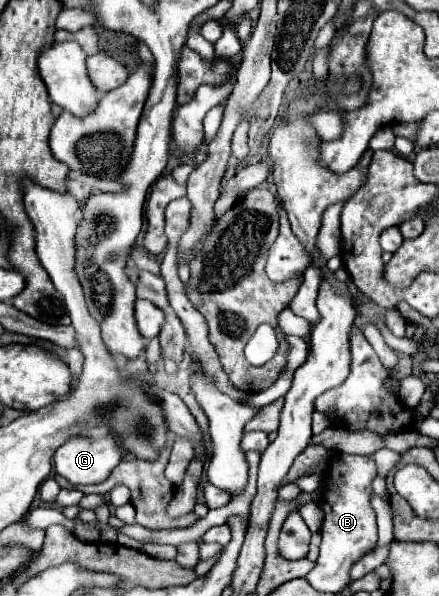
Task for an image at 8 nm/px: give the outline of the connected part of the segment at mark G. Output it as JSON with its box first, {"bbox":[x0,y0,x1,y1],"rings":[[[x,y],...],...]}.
{"bbox":[53,436,121,484],"rings":[[[87,436],[69,438],[53,456],[59,476],[77,484],[99,484],[121,462],[121,448],[115,436],[93,440]]]}

